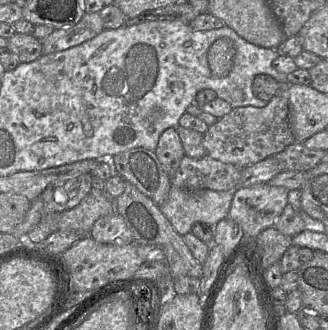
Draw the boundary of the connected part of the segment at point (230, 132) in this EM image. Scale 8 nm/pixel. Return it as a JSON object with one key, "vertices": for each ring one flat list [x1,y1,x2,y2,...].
{"vertices":[[280,82,279,89,264,107,232,108,228,114,208,126,203,135,207,155,223,163,245,168,280,153,294,143,296,140,288,115,288,85,288,82]]}

